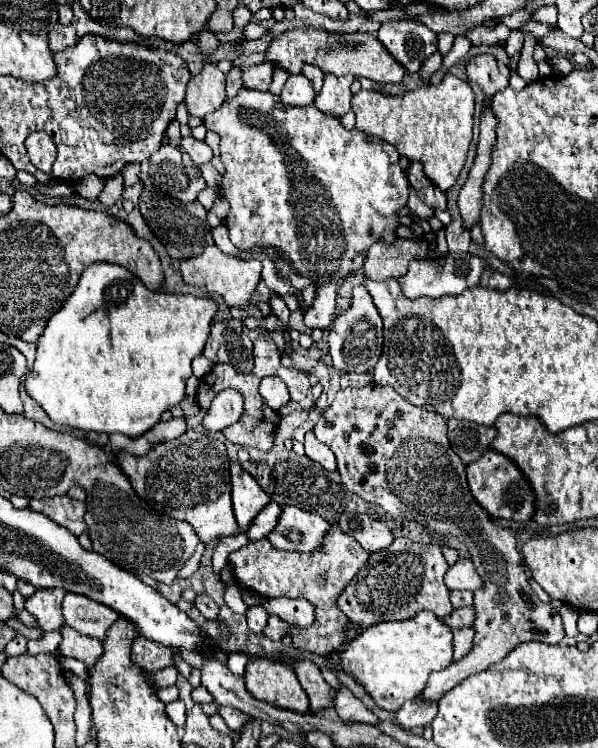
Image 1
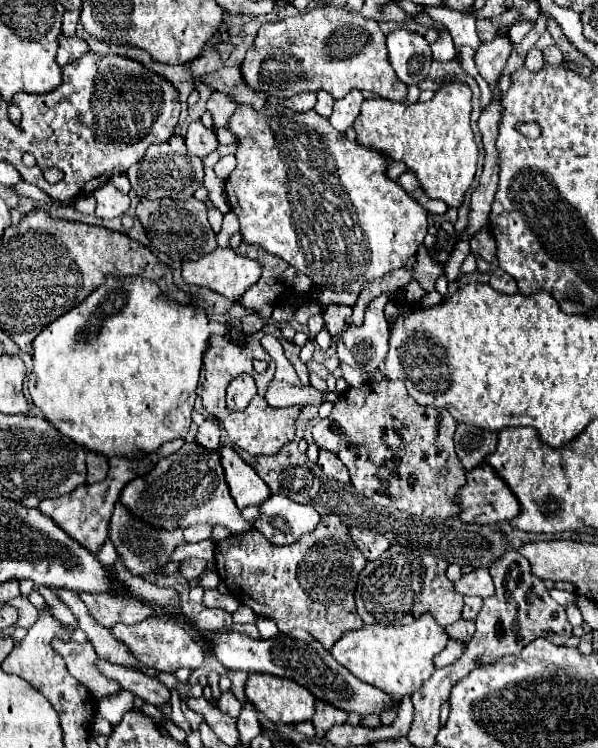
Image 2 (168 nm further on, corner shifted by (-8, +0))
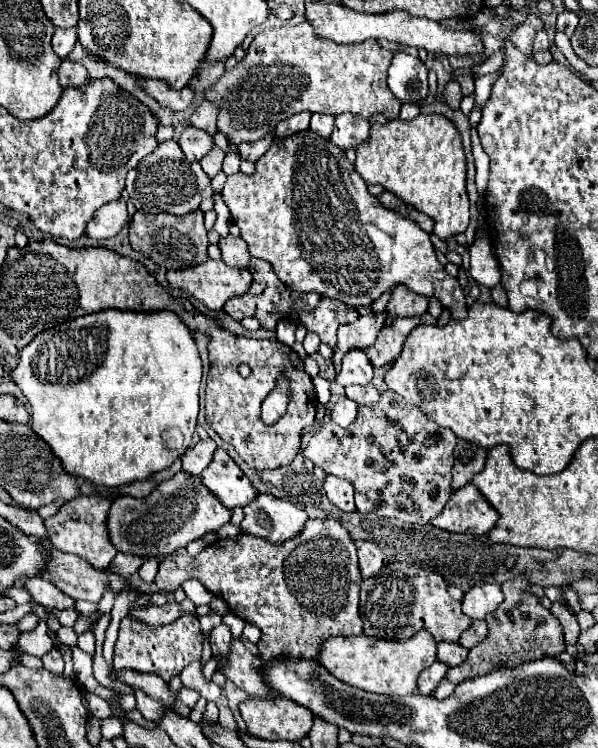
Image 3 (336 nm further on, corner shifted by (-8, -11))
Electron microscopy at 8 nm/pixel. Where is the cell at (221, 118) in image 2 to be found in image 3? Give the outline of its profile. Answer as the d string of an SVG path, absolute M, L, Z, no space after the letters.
M214 146L214 148L200 160L200 166L202 166L202 170L212 178L212 176L216 176L216 174L222 170L222 160L224 160L224 150L218 148L218 146Z

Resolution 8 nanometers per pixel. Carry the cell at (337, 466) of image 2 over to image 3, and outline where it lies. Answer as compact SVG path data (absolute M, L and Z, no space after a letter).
M326 476L324 492L328 500L336 504L340 510L346 510L346 512L354 510L354 488L352 484L348 484L348 480L340 480L338 476Z

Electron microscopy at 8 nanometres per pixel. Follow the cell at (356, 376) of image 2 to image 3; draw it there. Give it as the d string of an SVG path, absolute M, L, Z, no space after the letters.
M370 312L366 316L360 316L356 322L342 324L338 328L338 344L336 344L334 358L332 358L336 372L340 372L342 356L348 350L352 350L352 348L368 348L368 346L374 344L382 324L384 324L384 312L380 312L380 314Z

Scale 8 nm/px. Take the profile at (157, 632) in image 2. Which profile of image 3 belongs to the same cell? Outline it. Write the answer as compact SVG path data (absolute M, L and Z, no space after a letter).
M184 614L176 622L166 624L162 628L150 628L126 616L121 620L114 646L113 667L132 668L138 672L156 672L164 680L170 680L172 676L180 674L188 664L200 660L200 640L200 622L194 614Z

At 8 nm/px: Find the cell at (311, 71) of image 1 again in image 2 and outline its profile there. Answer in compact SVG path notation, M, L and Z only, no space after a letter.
M318 91L318 103L316 103L314 111L318 115L322 115L322 117L330 117L332 105L334 105L334 97L330 93L326 93L326 91Z

